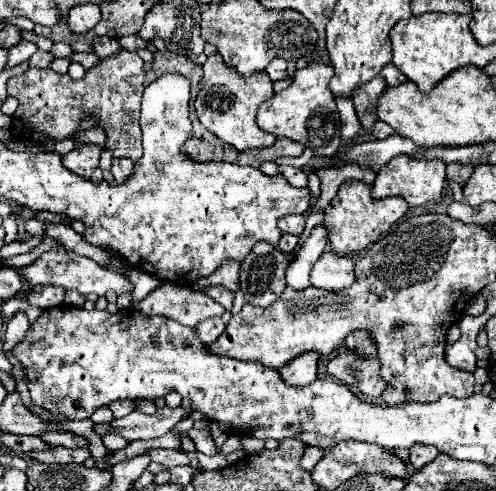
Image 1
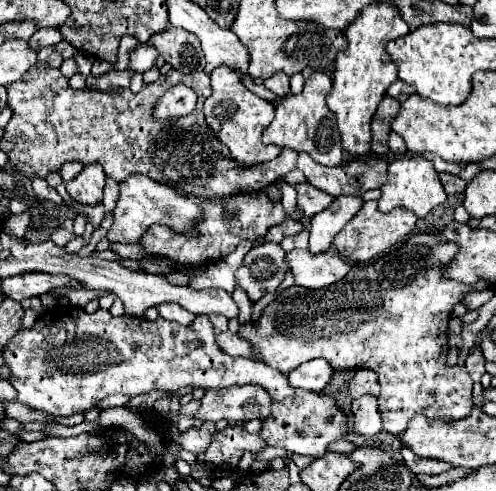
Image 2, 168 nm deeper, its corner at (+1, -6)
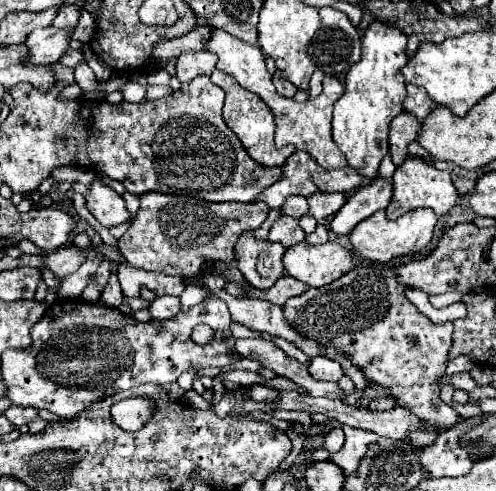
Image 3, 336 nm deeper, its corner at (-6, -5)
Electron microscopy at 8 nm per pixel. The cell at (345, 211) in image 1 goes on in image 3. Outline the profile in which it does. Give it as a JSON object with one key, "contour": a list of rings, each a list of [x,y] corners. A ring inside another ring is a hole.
{"contour":[[[417,209],[401,215],[397,221],[389,221],[385,211],[377,211],[365,221],[361,221],[349,235],[351,245],[361,253],[361,257],[369,261],[379,261],[379,263],[389,263],[395,257],[401,255],[411,255],[419,253],[425,249],[425,245],[433,239],[433,229],[437,223],[437,215],[431,209]]]}

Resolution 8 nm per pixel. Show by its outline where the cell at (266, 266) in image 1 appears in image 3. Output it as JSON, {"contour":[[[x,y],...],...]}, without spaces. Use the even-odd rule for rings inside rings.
{"contour":[[[247,231],[235,243],[237,265],[245,279],[257,289],[269,289],[285,273],[283,271],[285,247],[271,241],[259,241]]]}

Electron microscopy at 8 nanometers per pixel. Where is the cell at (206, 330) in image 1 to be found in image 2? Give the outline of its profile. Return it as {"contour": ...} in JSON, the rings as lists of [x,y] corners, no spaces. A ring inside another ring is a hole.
{"contour":[[[224,332],[216,336],[218,346],[230,354],[230,356],[244,356],[244,358],[252,358],[252,344],[244,342],[240,336],[232,334],[232,332]]]}

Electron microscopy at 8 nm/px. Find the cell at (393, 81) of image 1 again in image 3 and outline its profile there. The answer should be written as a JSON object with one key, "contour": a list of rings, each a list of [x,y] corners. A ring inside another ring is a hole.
{"contour":[[[407,83],[407,97],[403,101],[403,107],[405,107],[405,111],[413,113],[421,121],[437,105],[427,97],[427,93],[425,93],[423,87],[417,87],[417,85]]]}

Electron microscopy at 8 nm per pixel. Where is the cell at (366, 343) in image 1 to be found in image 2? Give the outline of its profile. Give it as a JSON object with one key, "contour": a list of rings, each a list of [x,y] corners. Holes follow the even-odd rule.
{"contour":[[[356,370],[354,372],[354,378],[350,382],[350,394],[352,398],[360,398],[364,394],[372,394],[372,396],[378,396],[380,394],[380,386],[376,382],[376,374],[370,372],[370,370]]]}

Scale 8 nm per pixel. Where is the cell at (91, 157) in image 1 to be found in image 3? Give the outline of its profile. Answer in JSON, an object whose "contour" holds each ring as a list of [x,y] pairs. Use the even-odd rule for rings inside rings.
{"contour":[[[95,179],[89,185],[89,193],[85,195],[85,199],[87,199],[87,209],[91,211],[91,215],[105,227],[113,227],[129,219],[123,197],[117,195],[101,179]]]}

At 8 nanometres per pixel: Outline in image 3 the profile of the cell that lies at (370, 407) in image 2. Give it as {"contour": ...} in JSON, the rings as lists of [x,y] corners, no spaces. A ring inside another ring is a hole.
{"contour":[[[343,427],[343,431],[345,431],[345,443],[341,451],[333,453],[329,459],[337,463],[345,471],[345,475],[351,475],[359,467],[363,453],[367,453],[367,445],[375,443],[379,435],[375,435],[373,431],[357,429],[357,427]]]}

